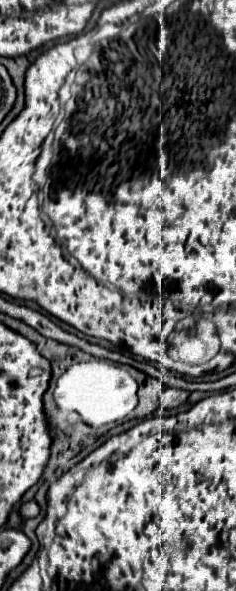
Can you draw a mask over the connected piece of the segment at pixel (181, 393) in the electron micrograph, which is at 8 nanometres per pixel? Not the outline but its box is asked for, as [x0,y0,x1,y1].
[161,388,189,408]

